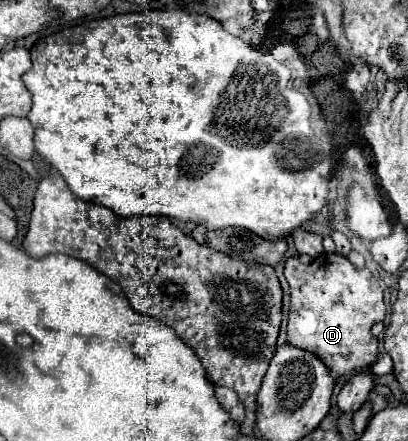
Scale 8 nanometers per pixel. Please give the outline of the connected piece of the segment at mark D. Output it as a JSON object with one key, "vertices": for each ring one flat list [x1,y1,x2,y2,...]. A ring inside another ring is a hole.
{"vertices":[[324,253,310,265,302,265,298,257,290,257,284,275,290,283,288,343,314,351,314,355,326,363,334,379,342,373,368,369,378,357,378,339,370,329,386,315,382,287,372,273,366,267,354,267,344,255]]}

